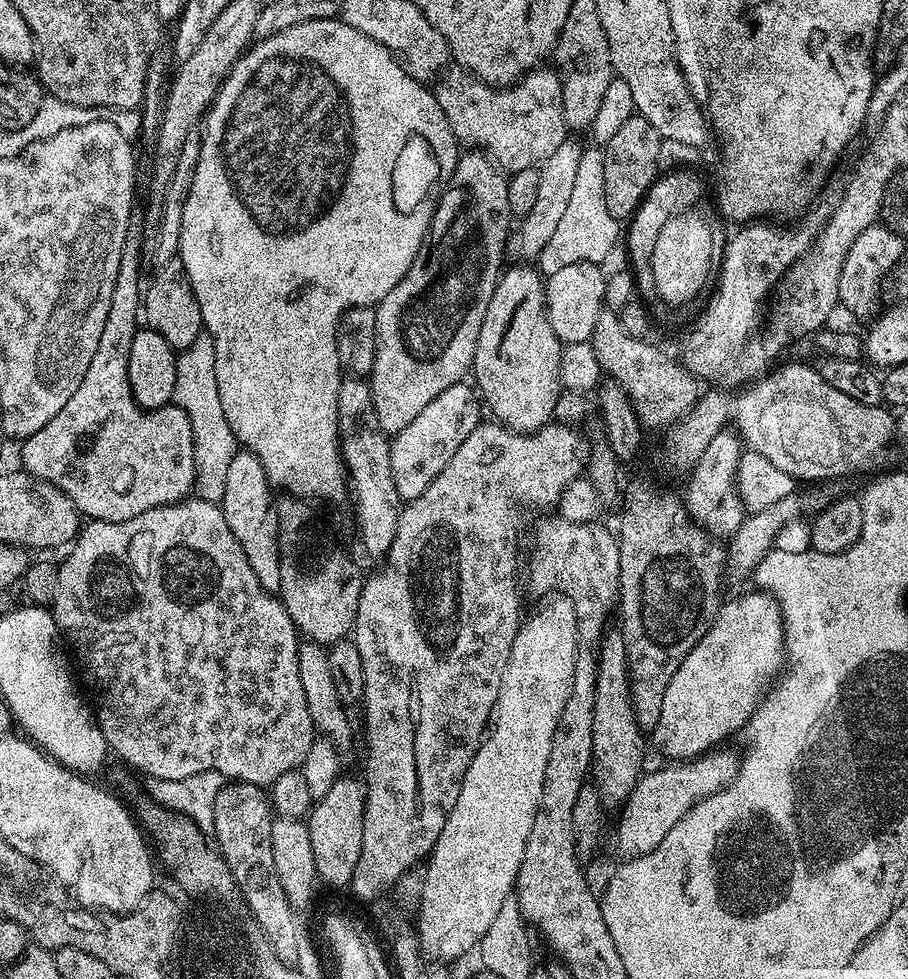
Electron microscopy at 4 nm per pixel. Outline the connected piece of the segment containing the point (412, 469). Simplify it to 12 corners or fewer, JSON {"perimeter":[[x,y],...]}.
{"perimeter":[[473,385],[442,390],[390,443],[401,501],[418,498],[482,423]]}

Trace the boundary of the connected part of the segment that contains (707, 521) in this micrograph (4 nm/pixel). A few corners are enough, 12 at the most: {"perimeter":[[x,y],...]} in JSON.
{"perimeter":[[714,434],[682,499],[707,532],[731,537],[746,509],[736,489],[742,441]]}

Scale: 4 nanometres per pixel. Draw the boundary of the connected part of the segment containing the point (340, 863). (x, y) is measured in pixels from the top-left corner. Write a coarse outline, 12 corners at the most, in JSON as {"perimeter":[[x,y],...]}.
{"perimeter":[[339,780],[306,816],[316,879],[347,889],[366,788]]}

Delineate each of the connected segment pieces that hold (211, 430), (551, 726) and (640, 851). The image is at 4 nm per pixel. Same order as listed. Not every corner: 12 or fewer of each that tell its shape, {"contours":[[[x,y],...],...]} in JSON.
{"contours":[[[207,334],[176,358],[175,407],[192,427],[199,499],[219,504],[238,450]],[[570,601],[516,632],[426,861],[414,931],[475,949],[513,895],[580,653]],[[724,750],[645,771],[619,809],[616,848],[650,854],[692,805],[740,771]]]}

